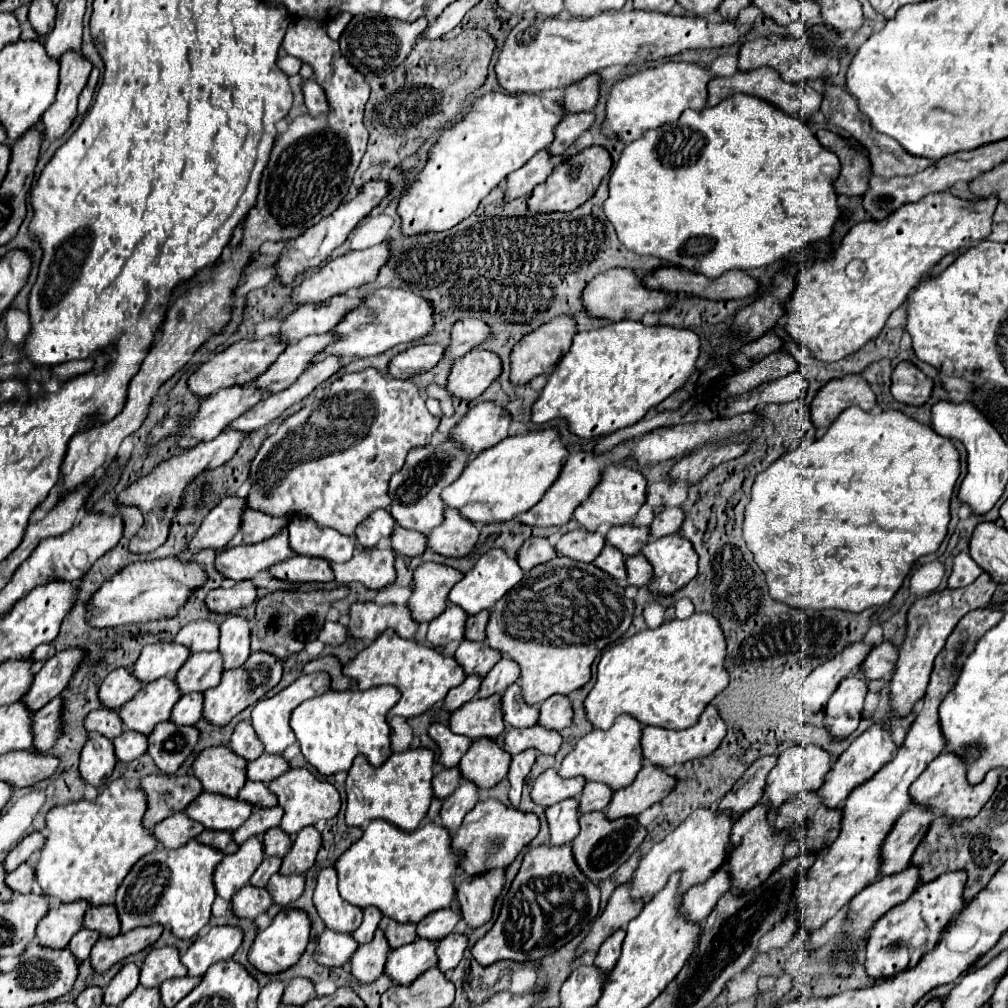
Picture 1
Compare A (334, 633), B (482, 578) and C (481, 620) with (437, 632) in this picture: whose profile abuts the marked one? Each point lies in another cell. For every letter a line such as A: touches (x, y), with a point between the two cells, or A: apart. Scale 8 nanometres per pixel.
A: apart
B: touches (460, 606)
C: touches (465, 627)

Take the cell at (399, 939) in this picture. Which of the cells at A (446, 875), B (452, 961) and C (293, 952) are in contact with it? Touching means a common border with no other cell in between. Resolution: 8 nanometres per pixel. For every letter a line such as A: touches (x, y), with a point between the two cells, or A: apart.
A: touches (399, 921)
B: apart
C: apart

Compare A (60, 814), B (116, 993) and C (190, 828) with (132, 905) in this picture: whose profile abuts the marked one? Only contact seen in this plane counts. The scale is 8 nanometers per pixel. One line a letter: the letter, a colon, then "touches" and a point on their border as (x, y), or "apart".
A: touches (130, 871)
B: apart
C: touches (177, 847)

